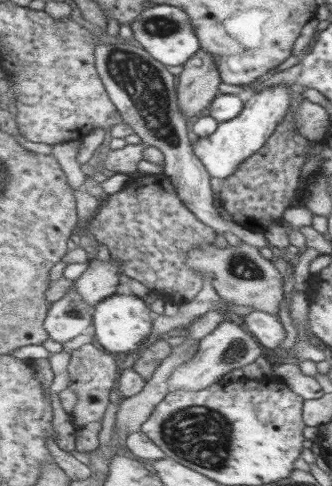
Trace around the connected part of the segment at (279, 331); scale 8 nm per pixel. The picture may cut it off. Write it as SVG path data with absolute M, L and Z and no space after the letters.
M253 310L246 316L240 317L239 320L244 324L244 328L270 350L280 348L282 342L286 340L286 330L278 315Z

